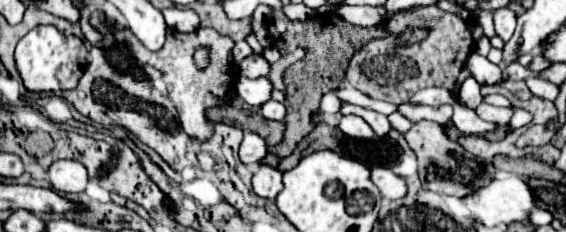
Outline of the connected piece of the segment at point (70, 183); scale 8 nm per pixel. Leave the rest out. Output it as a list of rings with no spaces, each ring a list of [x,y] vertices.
[[[57,160],[49,168],[49,182],[57,192],[83,192],[87,178],[85,166],[77,160]]]

